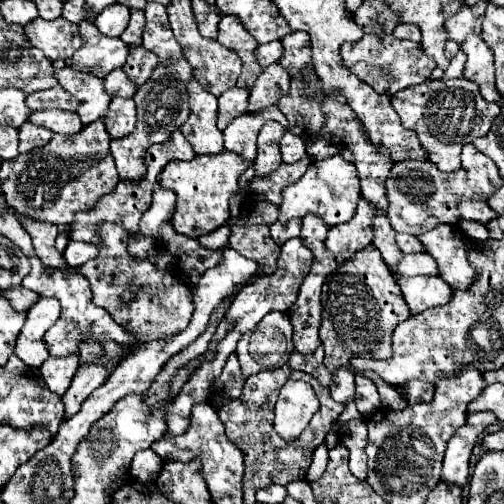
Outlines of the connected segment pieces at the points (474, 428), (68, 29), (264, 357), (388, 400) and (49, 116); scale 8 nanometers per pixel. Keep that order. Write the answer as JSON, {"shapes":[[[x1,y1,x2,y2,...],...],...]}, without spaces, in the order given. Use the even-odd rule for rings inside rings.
{"shapes":[[[471,413,467,417,467,423,455,431,455,435,447,443,445,459,443,459,443,473,441,479,445,483,457,483,465,485,469,475,469,457,473,451,473,445,481,431,495,425,497,417,493,413]],[[37,17,33,19,33,23,25,25,25,37,33,47,41,49,45,57,49,57,51,61,67,61,81,47,79,27,67,19,43,21,41,17]],[[269,313,253,331,247,331,237,343,241,375,247,379,263,369,275,369,287,363,293,353,293,327,285,313]],[[367,373,367,375,371,375,375,387,379,389,381,403,383,403,385,407,389,407,389,409,405,409,405,407,407,407,407,399,401,397,401,391,397,391,393,385,385,383,385,381,383,381,379,375,375,375,375,373]],[[49,109,49,111,35,111,29,117,31,123,41,123,53,133,61,135,77,135,83,129,83,123,75,111,63,109]]]}

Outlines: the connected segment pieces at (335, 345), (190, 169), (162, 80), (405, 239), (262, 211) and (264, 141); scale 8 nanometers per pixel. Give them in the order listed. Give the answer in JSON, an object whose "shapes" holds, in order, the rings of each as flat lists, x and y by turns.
{"shapes":[[[369,245,363,251,357,251,353,259,345,261,335,275,327,277,323,287,323,315,319,337,325,347,323,365,333,373,337,367,351,369,351,357,365,359,389,359,393,355,391,337,393,329,409,319,409,307,401,295,401,289,385,267,381,253]],[[231,151,217,155,195,155,195,159,191,161,171,161,169,165,165,165,159,183,177,193,177,209,171,219,175,231,197,239,225,225,225,221,229,219,229,199,239,187,237,179,251,165,253,161]],[[185,59,173,63,173,65,159,65,155,67,151,81,147,81,141,89,137,89,133,101,137,105,137,127,135,131,125,139,111,141,111,155,115,159,115,167,119,171,121,181,133,181,139,183,145,179,145,149,149,149,153,143,161,143,169,139,169,135,179,129,185,119,189,117,189,97,187,97,187,81,193,77,191,67]],[[397,233,397,245,403,253,421,253,421,251,425,251,423,243,417,237,405,235,405,233]],[[249,193,245,197,245,203,241,205,239,217,227,221,227,225,231,227,229,247,233,247,237,253,241,253,247,259,253,259,259,265,255,277,259,277,259,275,271,275,277,269,277,259,279,259,279,249,281,247,277,243,273,243,269,231,265,231,269,225,273,225,277,221,277,217,279,217,279,207,277,205,269,203,265,197,261,197,257,193,253,193,253,195]],[[267,121,257,137,257,159,255,159,255,177,271,175,283,161,279,151,279,141,285,129,277,121]]]}

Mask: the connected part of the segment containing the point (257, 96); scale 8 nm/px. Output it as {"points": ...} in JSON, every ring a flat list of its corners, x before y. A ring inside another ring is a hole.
{"points":[[279,63,265,67,263,73,257,77,255,85,251,87,247,113,259,113,271,105,277,105,279,99,289,93,289,85,289,73,283,67,279,67]]}

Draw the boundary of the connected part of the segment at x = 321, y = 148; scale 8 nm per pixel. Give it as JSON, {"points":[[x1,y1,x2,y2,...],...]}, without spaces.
{"points":[[317,139,311,143,311,147,307,147,307,155,311,159,325,159,325,157,331,157,337,153,337,147,331,145,329,141,325,139]]}

